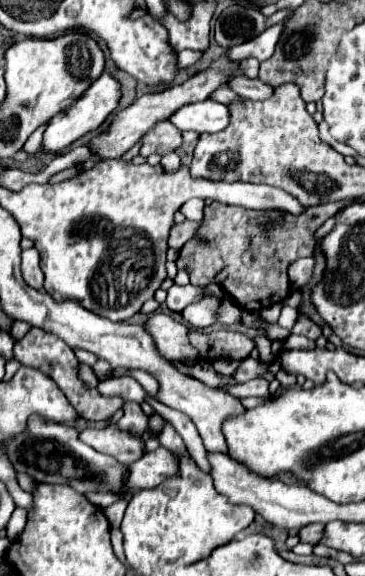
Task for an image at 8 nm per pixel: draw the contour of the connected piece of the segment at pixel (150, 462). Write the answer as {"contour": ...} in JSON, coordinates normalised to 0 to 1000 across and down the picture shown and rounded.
{"contour":[[[430,778],[425,785],[397,785],[381,802],[359,806],[359,816],[348,823],[348,844],[364,851],[397,851],[436,844],[458,826],[474,826],[485,819],[485,795],[452,781]]]}

